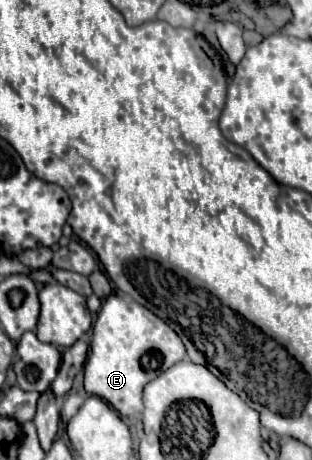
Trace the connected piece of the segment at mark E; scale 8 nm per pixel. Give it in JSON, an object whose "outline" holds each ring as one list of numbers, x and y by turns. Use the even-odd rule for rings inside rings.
{"outline":[[109,296,103,300,97,322,93,324,91,352,85,362,85,392,109,402,121,418,129,418,143,410,143,386,185,356,181,338,151,310,133,300]]}

